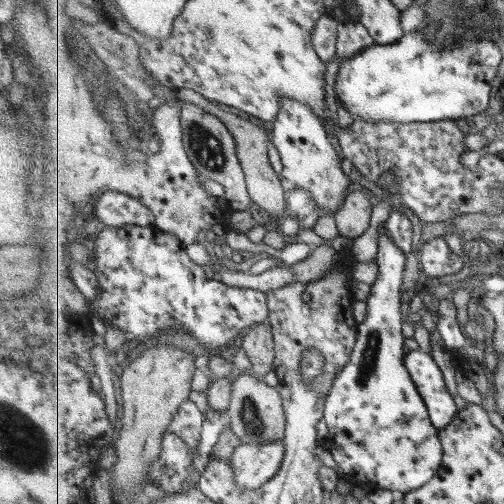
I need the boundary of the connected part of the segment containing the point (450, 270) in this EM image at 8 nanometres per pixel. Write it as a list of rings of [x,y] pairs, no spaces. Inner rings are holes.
[[[437,238],[421,244],[420,262],[426,285],[434,283],[437,277],[457,274],[466,266],[466,258],[459,258],[453,247]]]

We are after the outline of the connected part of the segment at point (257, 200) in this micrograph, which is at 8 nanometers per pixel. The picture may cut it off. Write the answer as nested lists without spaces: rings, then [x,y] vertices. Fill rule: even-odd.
[[[179,88],[176,90],[175,97],[179,102],[189,102],[203,108],[209,114],[221,118],[223,122],[227,123],[231,133],[235,137],[237,143],[237,156],[241,161],[243,170],[246,174],[246,182],[248,186],[249,194],[251,195],[252,202],[263,208],[271,217],[273,217],[277,223],[278,228],[281,227],[281,220],[285,218],[285,208],[287,208],[287,192],[282,184],[282,176],[275,171],[270,161],[269,156],[269,140],[267,138],[267,132],[261,126],[251,123],[245,118],[240,118],[231,112],[225,112],[218,109],[211,104],[211,101],[204,98],[198,92],[189,90],[189,88]]]

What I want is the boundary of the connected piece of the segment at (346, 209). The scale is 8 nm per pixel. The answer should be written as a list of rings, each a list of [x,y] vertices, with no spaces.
[[[353,186],[345,204],[334,217],[340,235],[358,240],[371,227],[375,200],[365,190]]]

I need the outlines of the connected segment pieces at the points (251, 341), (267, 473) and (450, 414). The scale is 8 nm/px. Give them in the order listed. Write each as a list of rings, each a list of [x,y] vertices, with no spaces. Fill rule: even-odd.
[[[269,321],[250,328],[241,337],[240,343],[252,364],[251,373],[265,377],[269,372],[275,371],[277,354],[274,346],[274,332]]]
[[[284,439],[265,444],[243,444],[235,448],[231,467],[239,491],[259,489],[279,472],[283,460]]]
[[[421,350],[407,351],[406,366],[413,381],[418,385],[419,392],[426,400],[435,428],[439,430],[447,428],[458,414],[459,407],[455,404],[451,392],[447,390],[443,372],[433,362],[431,355]]]

